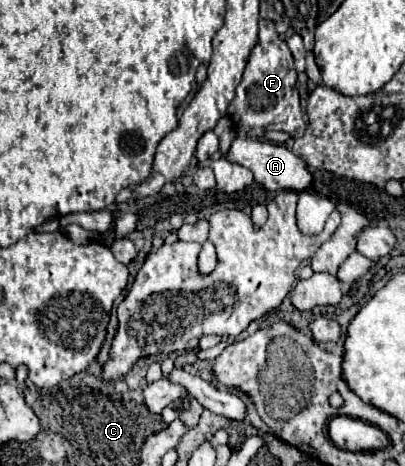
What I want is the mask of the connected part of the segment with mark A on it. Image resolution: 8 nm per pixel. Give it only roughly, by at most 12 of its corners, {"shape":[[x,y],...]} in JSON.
{"shape":[[235,138],[227,158],[267,190],[303,192],[307,164],[287,146]]}

